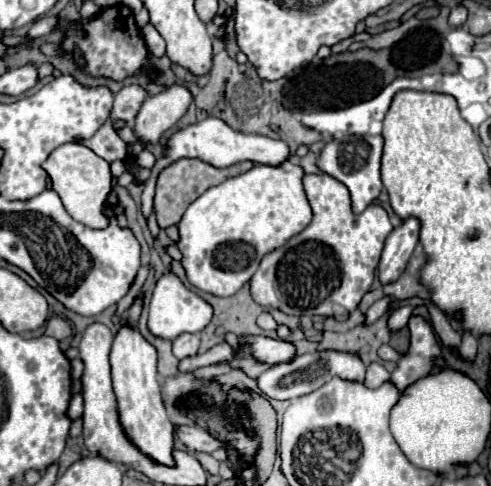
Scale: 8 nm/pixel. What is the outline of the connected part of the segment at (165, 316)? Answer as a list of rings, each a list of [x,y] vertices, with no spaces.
[[[164,272],[160,280],[156,282],[156,288],[150,298],[150,308],[148,308],[148,328],[154,336],[174,340],[182,332],[200,332],[202,328],[208,326],[212,320],[212,306],[202,300],[196,292],[184,286],[184,282],[174,274],[174,272]]]

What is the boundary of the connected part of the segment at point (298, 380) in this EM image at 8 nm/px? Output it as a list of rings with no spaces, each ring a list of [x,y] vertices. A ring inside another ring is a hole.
[[[322,350],[322,352],[314,352],[314,354],[296,356],[296,360],[290,360],[288,364],[272,366],[270,370],[266,370],[258,378],[258,386],[260,386],[262,394],[266,394],[268,398],[290,400],[290,398],[298,398],[298,396],[304,396],[304,394],[318,390],[320,386],[324,386],[334,376],[340,376],[344,380],[364,382],[364,374],[366,374],[366,366],[356,354],[338,352],[338,350]]]

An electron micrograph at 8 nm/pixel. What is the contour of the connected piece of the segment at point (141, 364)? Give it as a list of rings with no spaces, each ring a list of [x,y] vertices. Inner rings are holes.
[[[126,322],[114,336],[110,364],[112,364],[114,394],[118,398],[120,424],[124,426],[128,438],[152,460],[174,466],[172,460],[174,424],[168,420],[164,400],[160,396],[160,380],[156,372],[156,348],[140,334],[138,328]]]

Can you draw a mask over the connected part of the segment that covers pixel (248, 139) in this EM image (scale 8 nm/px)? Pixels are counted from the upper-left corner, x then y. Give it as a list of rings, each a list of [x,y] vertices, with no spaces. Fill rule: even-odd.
[[[206,118],[202,122],[196,122],[192,126],[178,130],[168,140],[164,152],[166,152],[166,156],[154,164],[152,176],[146,180],[146,188],[142,194],[142,214],[146,218],[152,214],[152,198],[154,198],[154,184],[156,184],[158,172],[178,158],[198,158],[198,160],[204,160],[204,162],[216,166],[216,168],[226,168],[232,164],[240,164],[244,160],[252,160],[254,164],[284,164],[284,160],[290,160],[290,148],[286,142],[274,140],[268,136],[260,136],[260,134],[236,132],[234,128],[224,124],[224,120],[220,120],[220,118]]]

